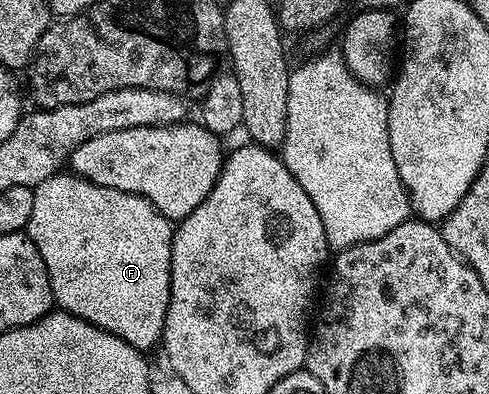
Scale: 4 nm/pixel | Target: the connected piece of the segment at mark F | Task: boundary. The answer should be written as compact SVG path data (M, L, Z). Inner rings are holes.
M56 174L45 182L35 185L33 194L33 218L29 218L26 233L37 246L41 258L47 267L47 273L51 279L51 299L62 311L73 314L109 334L117 334L129 346L140 350L148 350L154 344L158 345L163 338L163 327L167 318L167 311L171 302L171 238L173 235L172 221L165 219L154 206L143 196L134 196L121 190L102 188L88 180L82 180L80 176L67 174L62 180L62 175Z

